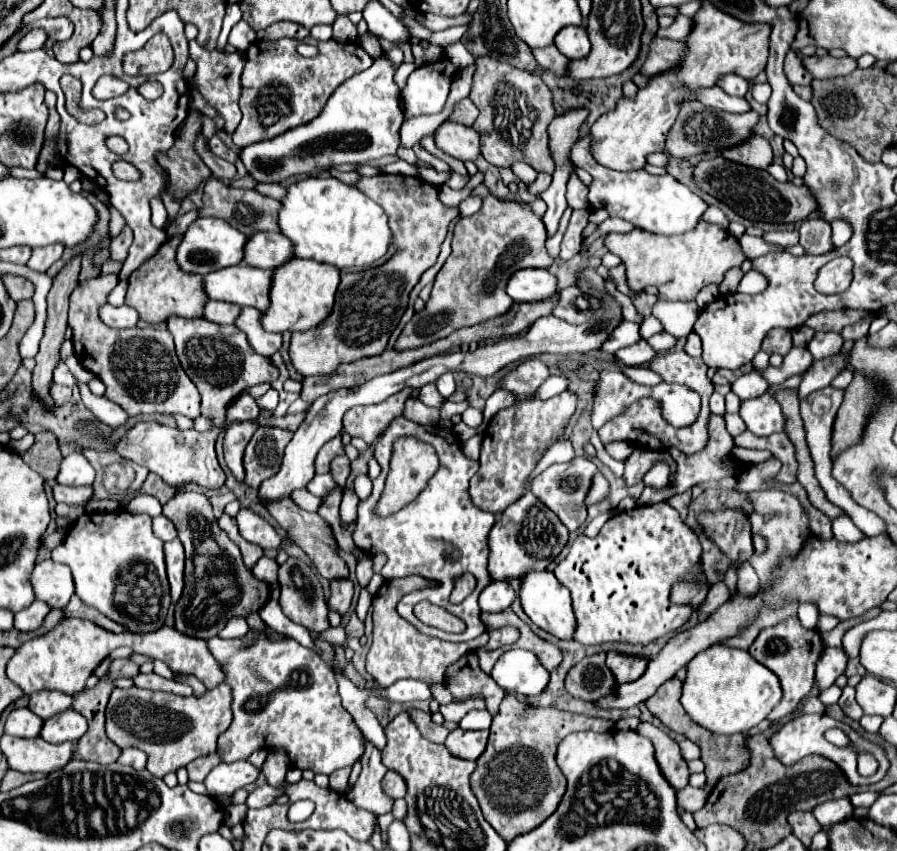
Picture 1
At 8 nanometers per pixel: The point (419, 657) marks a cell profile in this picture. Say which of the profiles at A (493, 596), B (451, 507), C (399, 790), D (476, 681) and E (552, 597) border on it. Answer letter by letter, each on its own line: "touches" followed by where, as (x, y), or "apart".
A: apart
B: touches (430, 635)
C: apart
D: touches (455, 661)
E: apart

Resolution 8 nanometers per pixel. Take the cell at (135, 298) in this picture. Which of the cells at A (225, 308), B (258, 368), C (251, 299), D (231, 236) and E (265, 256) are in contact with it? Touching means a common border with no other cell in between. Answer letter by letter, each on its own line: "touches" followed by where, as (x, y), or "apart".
A: touches (204, 307)
B: touches (182, 317)
C: touches (205, 289)
D: touches (178, 263)
E: apart

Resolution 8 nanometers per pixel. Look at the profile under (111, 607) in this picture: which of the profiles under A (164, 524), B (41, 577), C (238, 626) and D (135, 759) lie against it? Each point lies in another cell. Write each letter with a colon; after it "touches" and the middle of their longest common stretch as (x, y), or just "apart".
A: touches (154, 533)
B: touches (69, 569)
C: apart
D: apart

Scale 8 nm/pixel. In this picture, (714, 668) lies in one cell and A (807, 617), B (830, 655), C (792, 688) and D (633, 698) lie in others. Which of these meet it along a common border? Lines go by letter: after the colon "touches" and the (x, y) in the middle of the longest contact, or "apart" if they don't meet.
A: apart
B: apart
C: touches (773, 673)
D: touches (702, 651)

